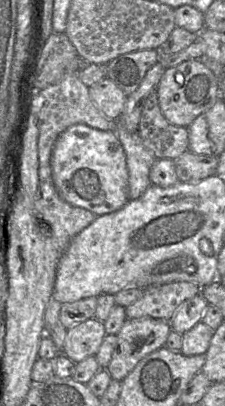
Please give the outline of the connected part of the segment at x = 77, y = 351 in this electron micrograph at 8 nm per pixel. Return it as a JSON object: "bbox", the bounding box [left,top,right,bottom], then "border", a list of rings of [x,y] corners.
{"bbox":[62,318,105,363],"border":[[[90,318],[67,329],[62,353],[74,363],[95,356],[105,335],[104,322]]]}

